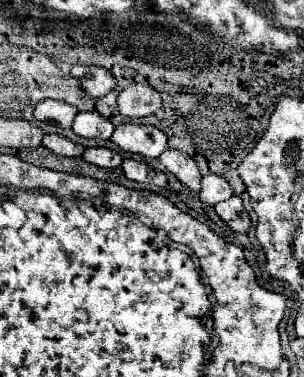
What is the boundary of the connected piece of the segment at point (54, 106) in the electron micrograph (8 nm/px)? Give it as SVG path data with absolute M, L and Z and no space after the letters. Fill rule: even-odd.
M44 99L36 105L34 117L38 121L52 121L64 129L72 127L72 119L78 111L72 105L66 105L64 101L54 101L54 99Z

